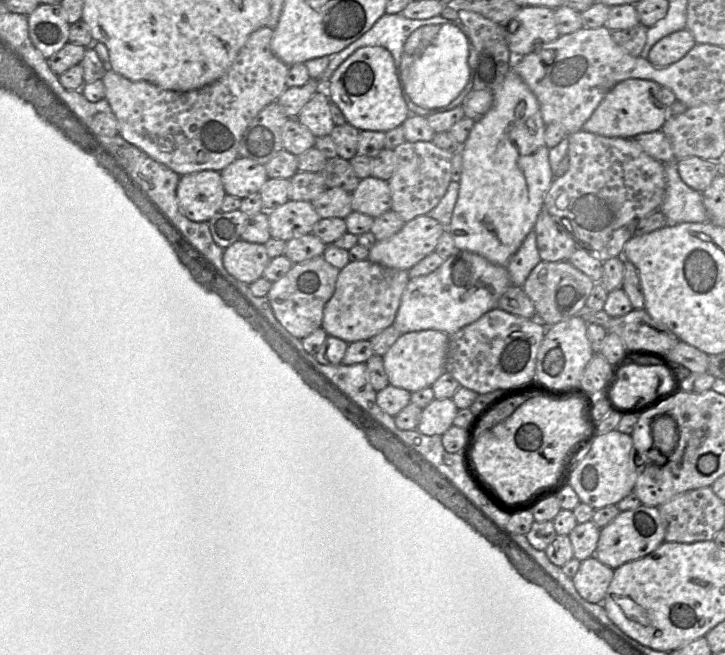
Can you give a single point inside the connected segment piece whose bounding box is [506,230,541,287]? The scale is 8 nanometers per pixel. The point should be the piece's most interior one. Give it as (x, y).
(519, 266)

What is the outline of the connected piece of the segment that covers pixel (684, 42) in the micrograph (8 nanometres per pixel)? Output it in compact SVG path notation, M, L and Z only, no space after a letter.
M685 28L655 43L649 51L647 60L656 67L667 67L683 58L695 45L692 33Z

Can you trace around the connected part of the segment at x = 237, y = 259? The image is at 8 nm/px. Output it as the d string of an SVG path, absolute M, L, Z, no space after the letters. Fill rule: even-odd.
M241 239L225 248L223 254L223 262L228 272L248 284L263 277L269 261L264 244Z

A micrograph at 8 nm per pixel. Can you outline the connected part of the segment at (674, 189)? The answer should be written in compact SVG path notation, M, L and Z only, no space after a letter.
M676 160L664 163L664 168L666 192L664 201L658 210L664 214L667 226L685 222L709 221L702 193L683 182Z

